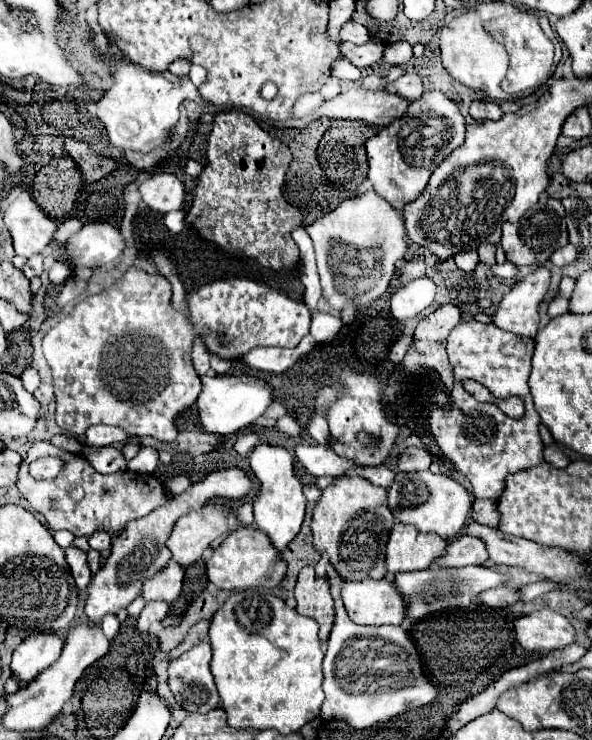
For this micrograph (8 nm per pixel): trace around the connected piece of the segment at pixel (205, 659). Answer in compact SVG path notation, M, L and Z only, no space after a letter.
M199 643L169 663L169 689L189 713L209 713L219 707L217 687L209 669L211 645Z

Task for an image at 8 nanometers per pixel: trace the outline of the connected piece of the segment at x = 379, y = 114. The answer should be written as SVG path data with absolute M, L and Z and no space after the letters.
M353 87L327 101L319 109L319 115L331 119L357 119L385 127L393 119L401 117L409 105L411 101L405 101L405 97L397 97L387 91L363 91L361 87Z

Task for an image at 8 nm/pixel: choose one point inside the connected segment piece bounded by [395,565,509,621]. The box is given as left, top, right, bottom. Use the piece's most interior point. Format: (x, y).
(432, 590)

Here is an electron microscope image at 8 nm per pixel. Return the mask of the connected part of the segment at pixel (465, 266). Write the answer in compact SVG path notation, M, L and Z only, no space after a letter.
M463 251L463 253L457 253L453 259L455 259L457 267L459 267L461 271L465 271L465 273L473 273L475 267L479 265L479 257L477 257L475 251Z

